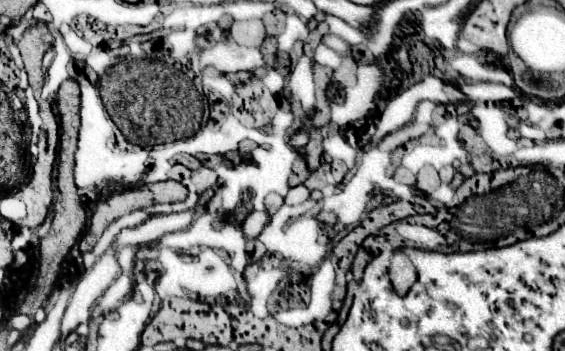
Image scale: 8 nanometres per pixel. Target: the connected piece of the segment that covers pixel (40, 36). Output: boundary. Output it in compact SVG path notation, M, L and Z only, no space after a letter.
M40 23L36 29L26 31L22 41L18 43L18 49L24 57L26 71L28 71L28 77L30 77L30 87L34 87L36 93L40 93L40 89L44 85L42 57L48 49L52 49L52 43L54 43L54 37L44 23Z

